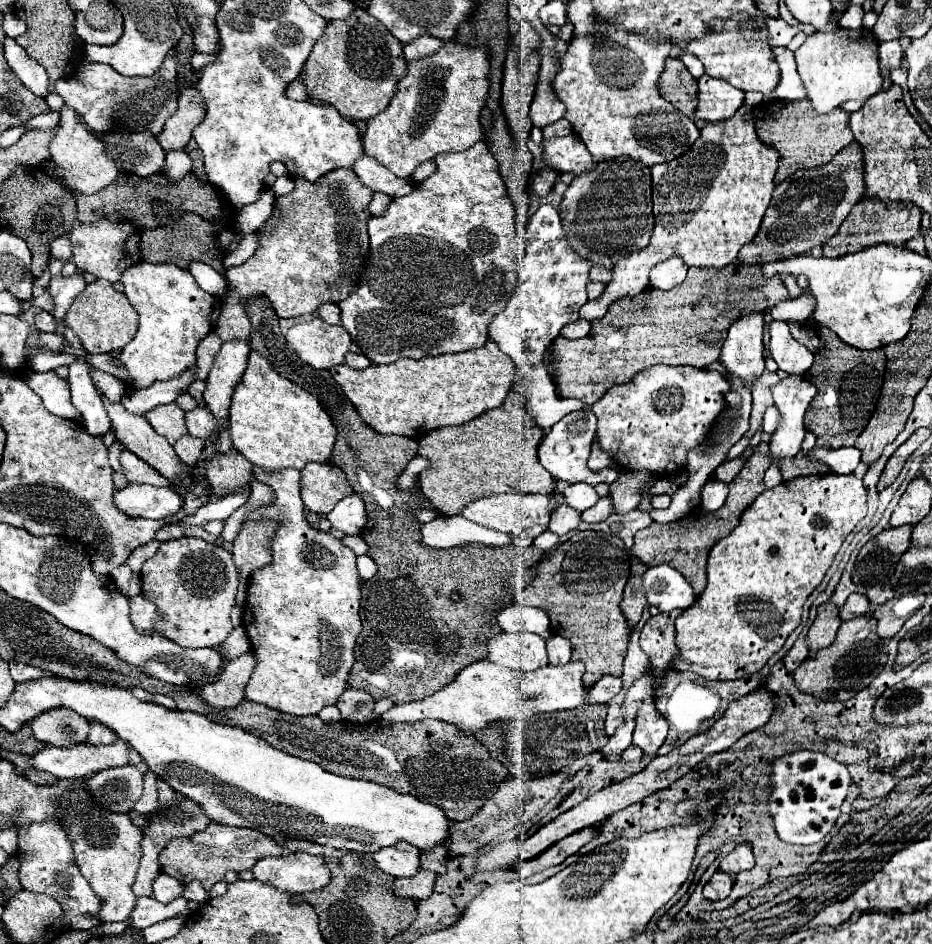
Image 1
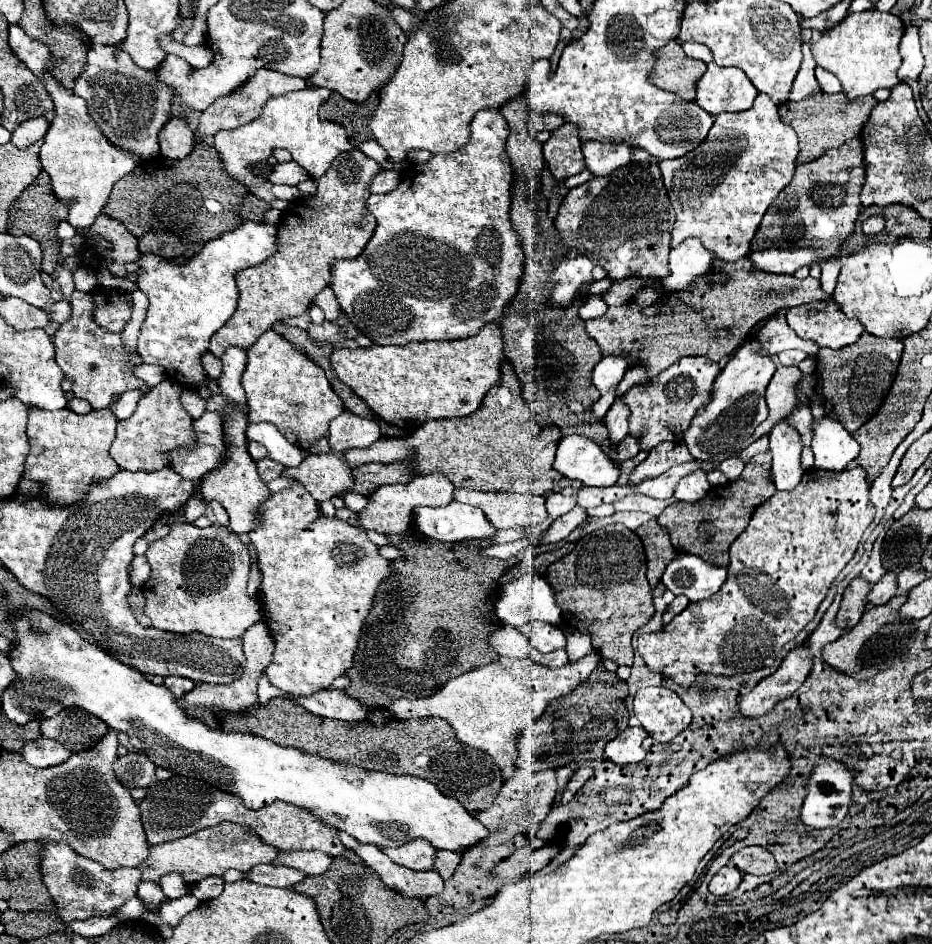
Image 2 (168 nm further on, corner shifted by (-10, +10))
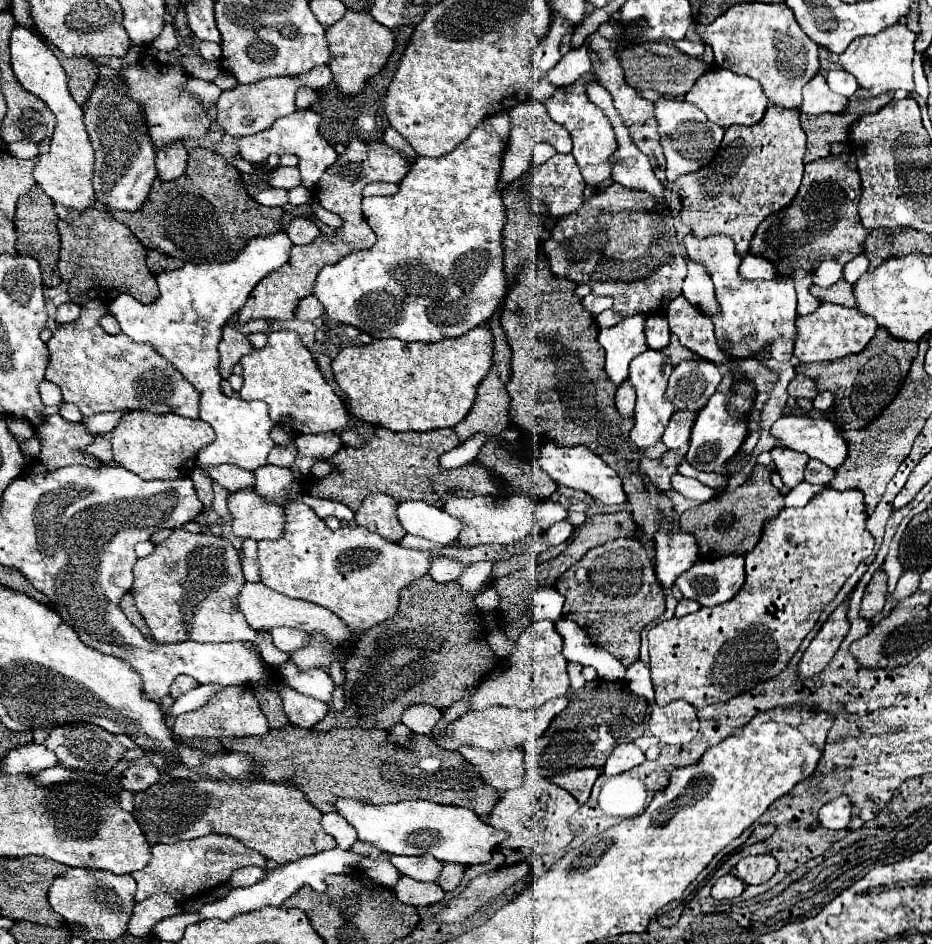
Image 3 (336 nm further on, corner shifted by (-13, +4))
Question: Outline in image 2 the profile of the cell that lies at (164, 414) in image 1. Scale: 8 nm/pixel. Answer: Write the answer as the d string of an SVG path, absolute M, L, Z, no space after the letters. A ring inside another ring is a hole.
M164 379L160 385L152 387L146 393L134 411L132 417L118 421L116 439L110 447L110 457L128 471L158 471L170 465L170 451L174 449L194 449L196 433L192 429L192 417L180 403L182 387Z

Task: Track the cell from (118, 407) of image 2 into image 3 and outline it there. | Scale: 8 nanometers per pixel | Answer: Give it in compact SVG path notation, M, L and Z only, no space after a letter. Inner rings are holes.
M109 411L109 413L99 413L91 419L83 419L83 423L89 429L89 433L105 435L105 433L111 433L117 427L117 423L121 421L123 415L125 415L123 411Z

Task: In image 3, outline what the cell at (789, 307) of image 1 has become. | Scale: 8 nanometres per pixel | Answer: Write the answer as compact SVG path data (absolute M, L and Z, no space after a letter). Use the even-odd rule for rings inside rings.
M857 255L855 259L851 259L851 261L843 267L843 279L845 279L847 283L855 283L855 281L867 271L867 265L869 265L867 257L865 257L865 255Z

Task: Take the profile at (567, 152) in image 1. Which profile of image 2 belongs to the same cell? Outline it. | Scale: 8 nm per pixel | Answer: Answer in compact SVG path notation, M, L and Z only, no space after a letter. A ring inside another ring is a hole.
M587 141L582 144L586 169L594 175L610 175L612 171L632 163L632 145L628 143L600 143Z

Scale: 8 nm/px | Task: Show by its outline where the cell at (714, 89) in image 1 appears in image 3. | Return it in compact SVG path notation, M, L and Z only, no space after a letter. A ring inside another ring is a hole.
M715 69L715 71L707 71L695 85L693 89L685 95L685 101L693 103L695 107L699 107L707 119L711 119L713 123L717 123L719 127L727 129L735 123L739 125L755 125L757 121L761 121L765 109L767 109L767 97L763 95L763 89L757 81L753 81L751 77L745 75L737 75L729 69Z

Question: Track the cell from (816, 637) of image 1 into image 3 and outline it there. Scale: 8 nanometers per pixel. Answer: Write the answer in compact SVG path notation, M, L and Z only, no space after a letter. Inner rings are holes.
M879 569L875 571L873 579L869 581L869 587L865 589L863 601L861 601L861 617L863 619L875 619L885 605L887 599L887 575Z

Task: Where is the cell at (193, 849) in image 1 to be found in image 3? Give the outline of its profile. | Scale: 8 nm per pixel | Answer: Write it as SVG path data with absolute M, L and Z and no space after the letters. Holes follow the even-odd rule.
M211 833L207 837L199 837L191 841L179 841L175 845L153 845L151 853L153 859L149 861L149 865L141 871L131 873L133 879L137 881L137 893L135 893L137 901L143 901L155 893L169 893L175 895L177 903L183 903L185 899L205 895L211 889L227 883L231 873L241 867L267 865L267 859L261 853L247 849L235 837L227 837L219 833Z

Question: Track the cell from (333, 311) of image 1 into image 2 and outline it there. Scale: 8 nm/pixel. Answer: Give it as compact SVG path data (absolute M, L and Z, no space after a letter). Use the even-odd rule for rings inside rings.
M326 287L326 289L322 289L316 297L314 297L314 301L312 301L312 305L316 305L316 307L320 307L324 313L326 313L326 319L328 321L334 321L334 319L338 319L340 317L340 309L338 309L338 305L336 305L338 301L336 301L336 297L334 297L334 293L332 293L332 289L330 287Z

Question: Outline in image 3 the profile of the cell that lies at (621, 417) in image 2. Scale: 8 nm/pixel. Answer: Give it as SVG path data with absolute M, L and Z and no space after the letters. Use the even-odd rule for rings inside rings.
M623 383L617 393L615 393L615 405L621 417L633 417L633 407L635 407L635 389L631 383Z

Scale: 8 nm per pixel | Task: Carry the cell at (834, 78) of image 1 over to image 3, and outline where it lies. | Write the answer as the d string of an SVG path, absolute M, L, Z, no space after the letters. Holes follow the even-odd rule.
M895 23L885 27L885 31L879 31L877 35L863 35L853 39L853 43L845 49L845 53L839 55L837 65L851 73L859 87L867 89L873 97L895 91L895 89L905 89L907 93L913 91L913 43L915 43L915 33L909 31L903 23Z

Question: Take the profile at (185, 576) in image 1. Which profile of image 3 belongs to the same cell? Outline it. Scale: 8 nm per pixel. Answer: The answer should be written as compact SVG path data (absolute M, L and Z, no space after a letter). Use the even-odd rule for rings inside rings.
M173 529L171 537L161 545L155 545L155 551L149 557L137 561L133 573L135 583L131 593L155 641L251 641L259 647L267 665L281 667L289 661L289 655L273 647L267 633L253 631L249 623L245 623L245 615L241 615L241 609L237 607L237 595L245 585L241 555L227 537Z

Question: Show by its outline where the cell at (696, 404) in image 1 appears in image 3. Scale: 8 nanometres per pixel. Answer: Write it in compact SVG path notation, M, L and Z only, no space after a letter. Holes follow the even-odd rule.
M707 359L681 361L667 383L665 399L669 399L677 411L701 411L709 397L721 383L721 369Z

